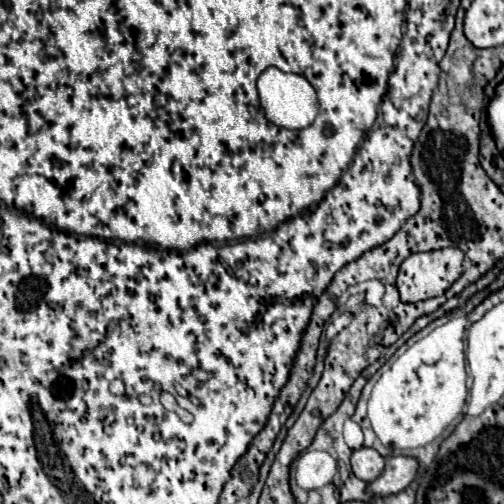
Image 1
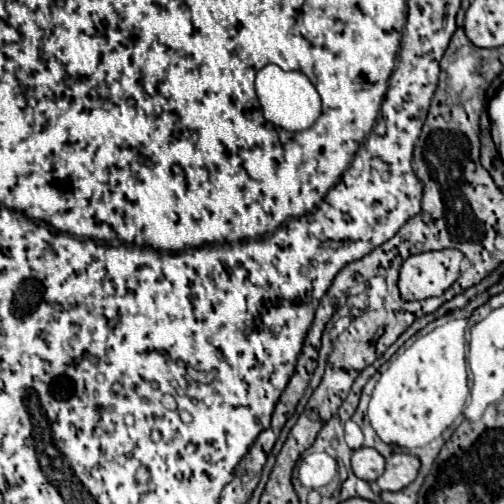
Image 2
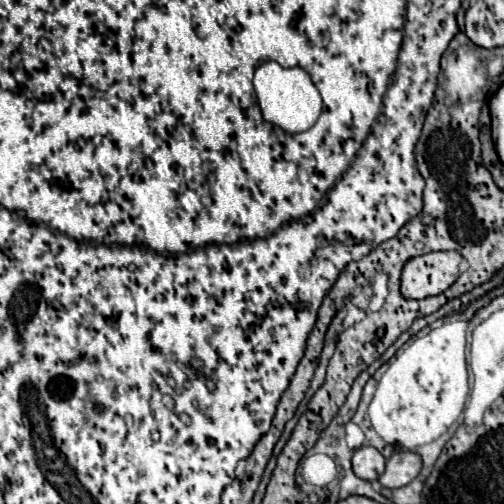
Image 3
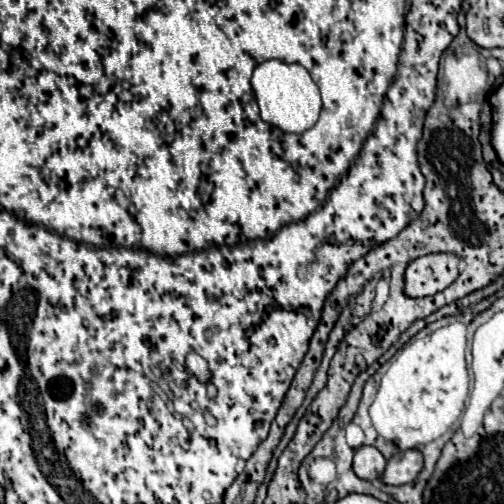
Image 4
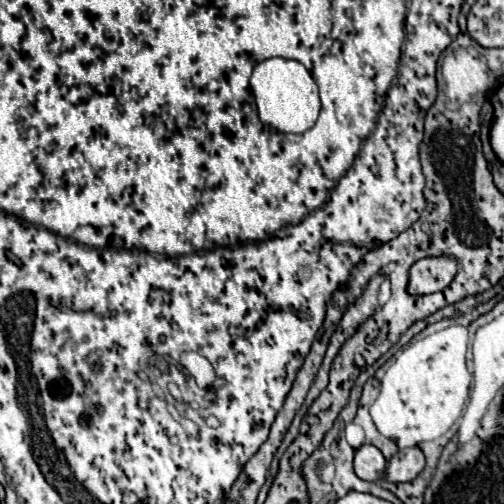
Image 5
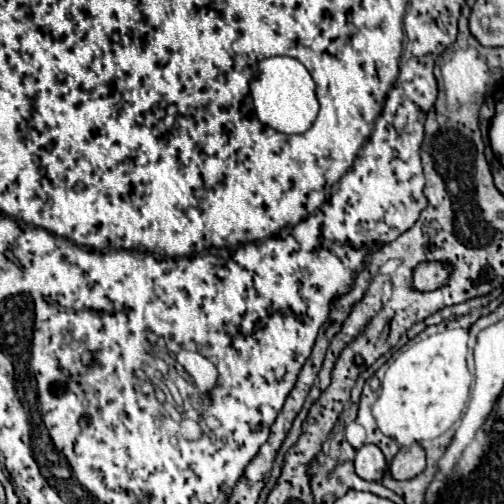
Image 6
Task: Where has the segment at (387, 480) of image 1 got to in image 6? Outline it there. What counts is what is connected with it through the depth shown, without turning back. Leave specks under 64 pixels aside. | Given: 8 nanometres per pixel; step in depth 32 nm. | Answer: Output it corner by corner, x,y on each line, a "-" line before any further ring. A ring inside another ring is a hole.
412,444
408,448
400,448
398,454
390,462
390,474
394,480
412,480
426,468
424,450
418,444

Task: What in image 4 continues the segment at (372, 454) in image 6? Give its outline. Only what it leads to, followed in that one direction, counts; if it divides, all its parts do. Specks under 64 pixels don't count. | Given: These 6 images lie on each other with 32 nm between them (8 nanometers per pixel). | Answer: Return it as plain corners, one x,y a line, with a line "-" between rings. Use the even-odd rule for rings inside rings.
362,446
354,452
354,474
362,480
376,480
382,476
386,466
384,456
372,448
372,446

